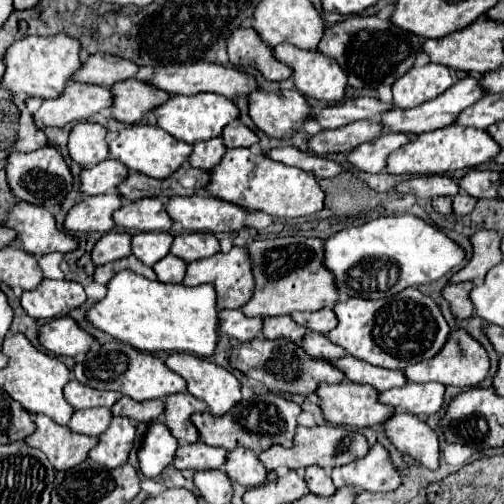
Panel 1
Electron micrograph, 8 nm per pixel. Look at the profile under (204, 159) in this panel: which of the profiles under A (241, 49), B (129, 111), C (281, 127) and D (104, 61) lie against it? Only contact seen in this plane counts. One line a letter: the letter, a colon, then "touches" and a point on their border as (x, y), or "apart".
A: apart
B: apart
C: apart
D: apart

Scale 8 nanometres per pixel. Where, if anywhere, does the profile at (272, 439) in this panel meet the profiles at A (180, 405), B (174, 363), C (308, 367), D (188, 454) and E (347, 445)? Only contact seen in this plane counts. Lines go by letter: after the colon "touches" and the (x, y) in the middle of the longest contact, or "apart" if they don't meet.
A: touches (194, 425)
B: touches (226, 411)
C: touches (278, 393)
D: touches (213, 446)
E: touches (280, 444)

